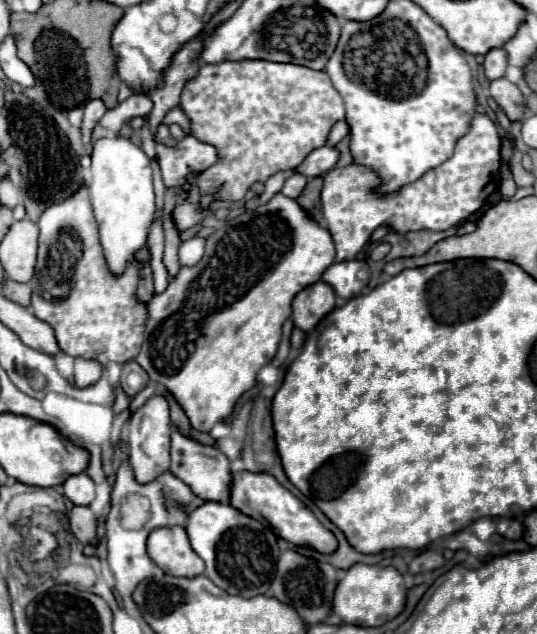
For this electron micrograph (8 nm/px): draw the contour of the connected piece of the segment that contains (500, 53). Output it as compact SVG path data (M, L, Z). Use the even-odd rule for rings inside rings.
M491 49L485 55L485 61L483 61L485 79L493 81L493 79L503 77L505 75L505 67L507 67L507 55L505 55L503 49Z

